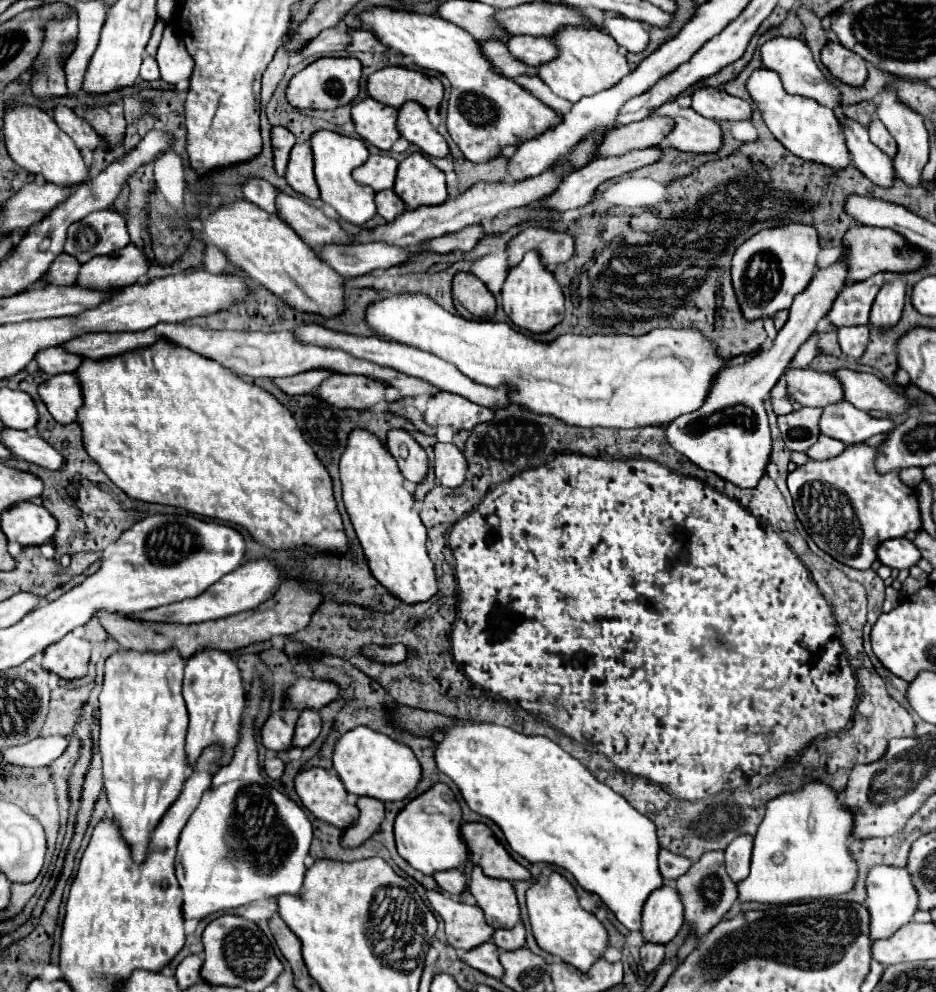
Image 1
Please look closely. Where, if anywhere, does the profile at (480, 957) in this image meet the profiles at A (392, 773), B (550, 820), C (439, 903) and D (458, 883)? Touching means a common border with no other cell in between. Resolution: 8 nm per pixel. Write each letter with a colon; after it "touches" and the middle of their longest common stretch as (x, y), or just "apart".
A: apart
B: apart
C: touches (475, 946)
D: apart

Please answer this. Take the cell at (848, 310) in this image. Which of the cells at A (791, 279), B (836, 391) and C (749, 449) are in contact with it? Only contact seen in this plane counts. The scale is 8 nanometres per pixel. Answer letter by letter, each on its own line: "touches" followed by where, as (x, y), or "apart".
A: apart
B: apart
C: touches (833, 301)

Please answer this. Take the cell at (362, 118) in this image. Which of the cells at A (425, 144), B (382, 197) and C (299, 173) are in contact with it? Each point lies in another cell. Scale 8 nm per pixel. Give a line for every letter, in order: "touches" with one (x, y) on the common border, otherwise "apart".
A: touches (395, 124)
B: apart
C: apart

